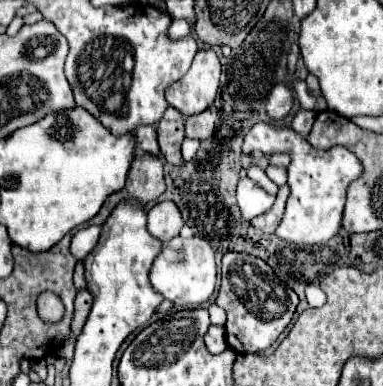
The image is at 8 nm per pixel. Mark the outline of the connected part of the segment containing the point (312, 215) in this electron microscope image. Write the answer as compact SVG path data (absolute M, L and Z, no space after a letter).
M256 123L244 137L242 151L250 153L260 149L262 153L288 153L292 163L288 167L288 187L290 197L286 201L286 211L282 223L276 229L276 235L294 245L322 245L332 239L342 227L342 211L346 203L346 187L360 179L364 167L360 159L342 145L334 145L330 149L312 147L300 133L296 133L290 125L272 125L272 123Z

